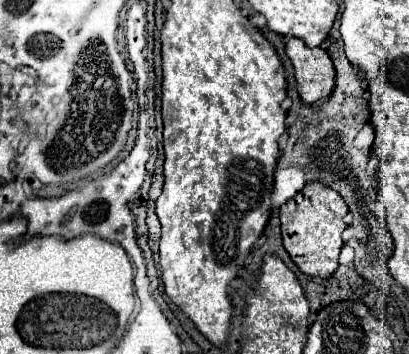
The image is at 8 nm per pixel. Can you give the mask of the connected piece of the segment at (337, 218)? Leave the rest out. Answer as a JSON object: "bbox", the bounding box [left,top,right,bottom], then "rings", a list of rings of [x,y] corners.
{"bbox":[280,182,348,280],"rings":[[[308,182],[302,192],[298,192],[292,200],[282,204],[280,222],[282,222],[282,238],[284,248],[306,276],[320,276],[328,280],[338,268],[338,254],[342,248],[342,232],[346,228],[344,216],[348,214],[348,206],[338,192],[320,184]]]}

